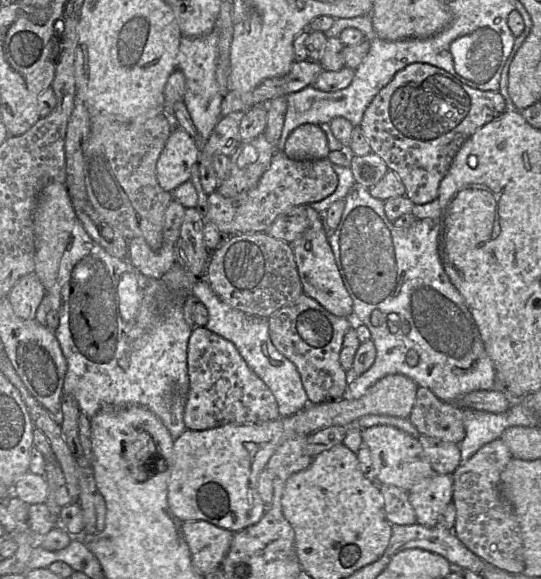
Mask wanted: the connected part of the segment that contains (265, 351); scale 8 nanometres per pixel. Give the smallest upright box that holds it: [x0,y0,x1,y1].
[191,278,313,417]

